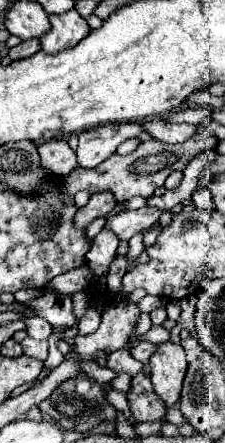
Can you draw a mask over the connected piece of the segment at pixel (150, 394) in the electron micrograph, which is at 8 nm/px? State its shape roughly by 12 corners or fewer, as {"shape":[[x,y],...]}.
{"shape":[[143,368],[127,398],[139,422],[165,418],[167,404],[155,394]]}

